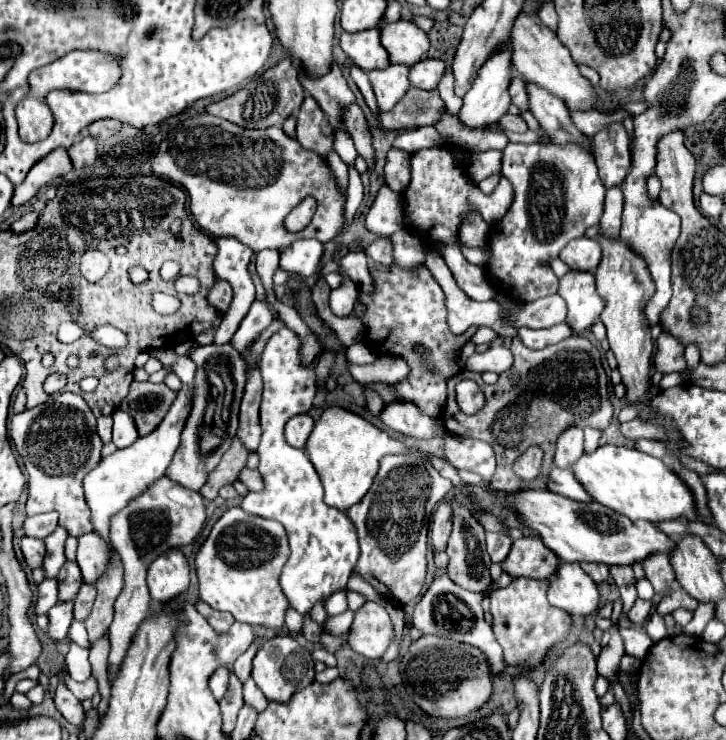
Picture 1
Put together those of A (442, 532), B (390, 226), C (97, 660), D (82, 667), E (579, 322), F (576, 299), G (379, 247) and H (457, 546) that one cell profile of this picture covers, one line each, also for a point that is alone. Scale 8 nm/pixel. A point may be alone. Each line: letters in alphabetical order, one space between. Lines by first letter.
A
B
C
D
E F
G
H

